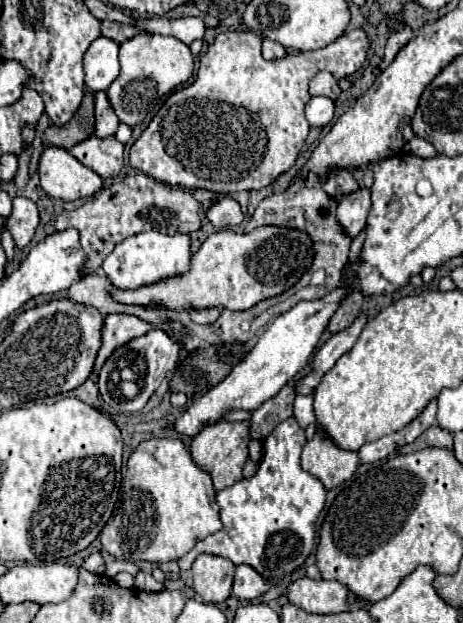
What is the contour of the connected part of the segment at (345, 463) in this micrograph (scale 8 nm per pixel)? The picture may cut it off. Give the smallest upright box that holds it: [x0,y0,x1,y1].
[301,429,359,489]

